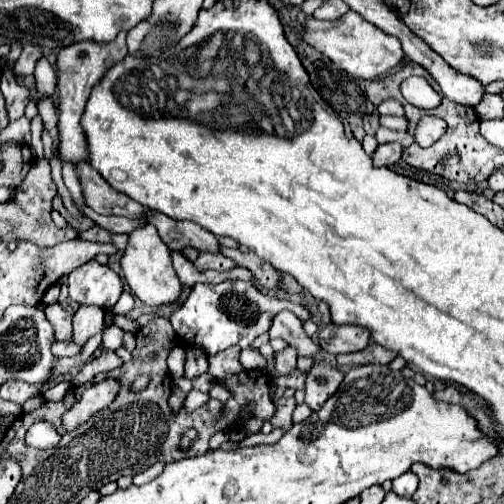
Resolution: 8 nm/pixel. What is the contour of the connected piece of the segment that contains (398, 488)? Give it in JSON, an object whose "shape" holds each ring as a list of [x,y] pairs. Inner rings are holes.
{"shape":[[[406,471],[404,475],[392,481],[392,491],[400,497],[412,497],[416,489],[418,489],[418,477],[412,471]]]}

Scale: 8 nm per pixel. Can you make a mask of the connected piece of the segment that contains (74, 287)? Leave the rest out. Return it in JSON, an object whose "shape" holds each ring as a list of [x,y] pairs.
{"shape":[[[88,261],[76,267],[68,275],[68,287],[72,301],[98,307],[114,305],[122,295],[122,279],[98,261]]]}

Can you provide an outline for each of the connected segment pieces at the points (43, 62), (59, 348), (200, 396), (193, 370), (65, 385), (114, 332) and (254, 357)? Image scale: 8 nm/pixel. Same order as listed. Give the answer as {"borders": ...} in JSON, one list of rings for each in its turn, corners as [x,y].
{"borders":[[[[42,57],[42,59],[38,61],[36,71],[34,71],[34,77],[36,77],[34,103],[38,105],[42,99],[52,97],[54,91],[56,91],[56,73],[54,73],[54,67],[48,63],[46,57]]],[[[56,341],[52,351],[58,355],[58,357],[76,357],[80,355],[82,347],[76,347],[76,343],[66,343],[66,341]]],[[[192,389],[190,393],[188,393],[188,397],[186,397],[186,409],[188,411],[194,411],[194,409],[198,409],[202,403],[206,403],[208,401],[208,395],[206,393],[202,393],[202,391],[198,391],[198,389]]],[[[186,347],[186,379],[202,375],[208,371],[208,355],[202,347]]],[[[61,382],[51,387],[44,392],[43,397],[47,401],[59,401],[62,400],[65,394],[69,391],[71,382]]],[[[115,324],[104,325],[102,345],[109,350],[117,350],[122,346],[123,334],[124,332]]],[[[251,348],[243,349],[240,353],[240,362],[245,369],[263,369],[266,365],[266,359],[259,353],[258,350]]]]}

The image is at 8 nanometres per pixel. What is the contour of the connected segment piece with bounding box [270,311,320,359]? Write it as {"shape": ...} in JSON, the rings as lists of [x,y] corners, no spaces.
{"shape":[[[290,311],[278,313],[274,317],[272,329],[270,329],[270,337],[284,337],[284,341],[288,341],[288,345],[294,345],[298,349],[298,357],[312,357],[316,359],[320,345],[314,343],[302,329],[302,321],[292,315]]]}

